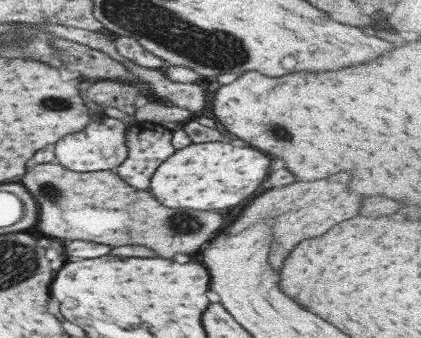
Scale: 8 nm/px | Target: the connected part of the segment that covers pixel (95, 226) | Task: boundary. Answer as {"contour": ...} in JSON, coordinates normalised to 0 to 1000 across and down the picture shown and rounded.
{"contour":[[[105,482],[62,500],[48,541],[90,607],[90,683],[138,707],[190,707],[280,725],[342,725],[375,760],[404,766],[418,749],[461,749],[523,683],[518,630],[466,630],[466,618],[399,618],[371,601],[356,571],[323,565],[266,503],[178,509],[143,485]]]}

